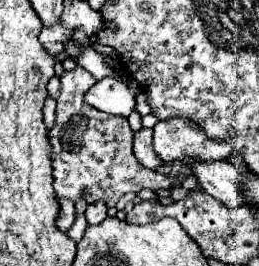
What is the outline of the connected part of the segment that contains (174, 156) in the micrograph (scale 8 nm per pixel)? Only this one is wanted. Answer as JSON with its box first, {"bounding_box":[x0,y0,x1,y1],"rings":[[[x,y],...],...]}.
{"bounding_box":[154,117,232,161],"rings":[[[186,117],[164,119],[154,125],[154,153],[160,161],[216,161],[232,153],[230,143],[210,139],[198,123]]]}

